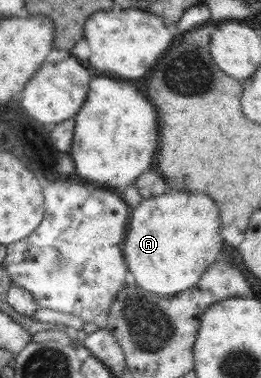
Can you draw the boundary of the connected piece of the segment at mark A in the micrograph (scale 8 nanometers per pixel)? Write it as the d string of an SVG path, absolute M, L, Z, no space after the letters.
M166 192L153 198L143 199L137 208L130 212L128 229L121 247L126 265L128 266L130 280L152 294L164 296L177 295L185 290L195 287L201 275L221 256L223 237L219 233L223 228L219 216L219 208L213 204L209 196L205 194L187 194L187 192Z

